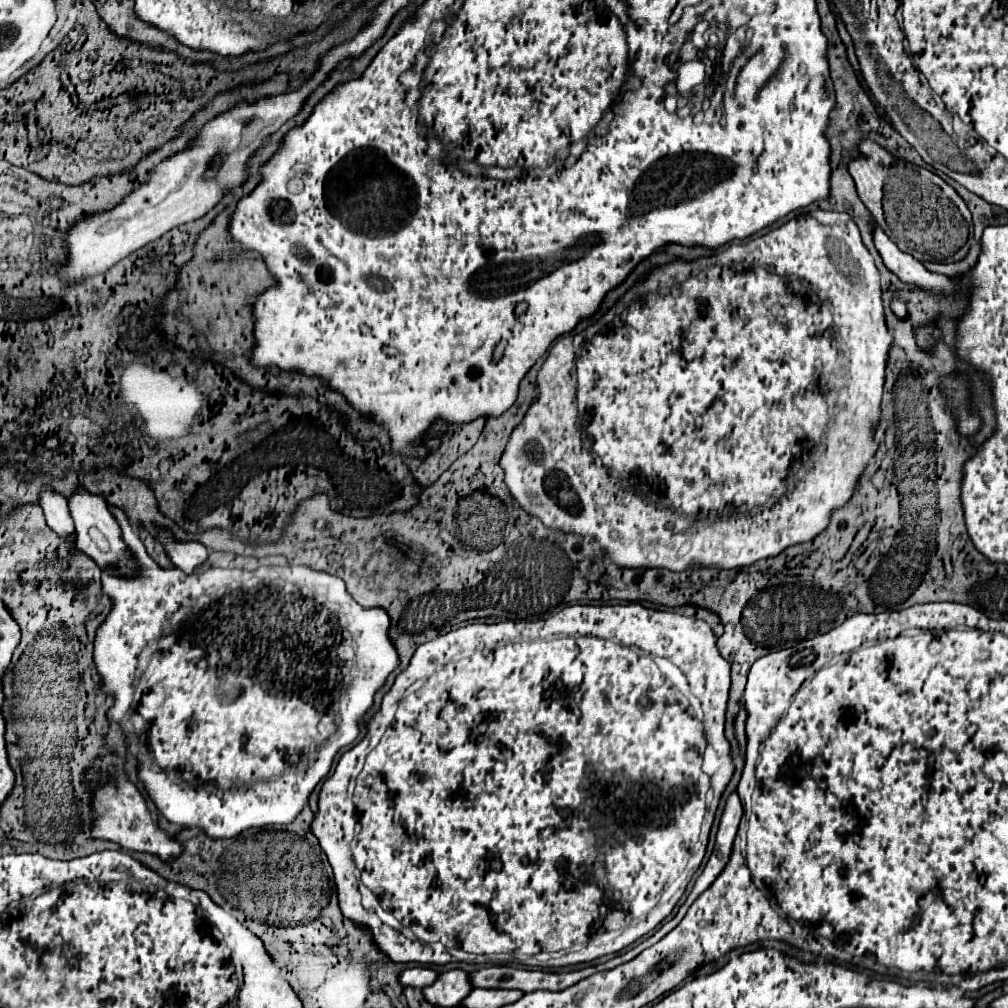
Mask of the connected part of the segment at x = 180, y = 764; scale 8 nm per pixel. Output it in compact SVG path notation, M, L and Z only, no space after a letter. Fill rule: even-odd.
M108 503L108 507L110 507L110 513L114 515L114 519L118 521L118 525L120 525L120 529L122 529L122 541L126 543L126 547L128 547L128 551L130 551L130 555L134 555L134 561L138 563L138 571L136 571L136 575L132 575L132 577L124 577L124 575L118 575L116 571L118 571L118 567L104 567L102 569L102 591L104 591L104 595L108 595L110 597L110 601L112 601L112 609L110 609L110 615L104 619L104 623L102 623L102 627L98 627L98 631L96 631L96 637L94 637L94 663L96 663L96 671L98 671L98 677L100 677L100 691L104 693L104 695L108 695L108 697L114 697L115 704L112 708L108 709L108 713L106 713L107 717L110 719L114 719L122 725L122 731L126 733L126 739L128 739L128 753L130 755L134 755L136 759L138 759L138 779L144 783L144 787L146 787L146 791L148 791L148 795L150 795L150 799L154 801L154 805L158 807L158 811L170 821L170 823L174 823L174 825L184 825L184 827L196 827L196 829L200 829L206 837L210 837L210 839L224 839L224 837L234 837L234 835L240 835L244 829L250 829L250 827L264 827L264 825L276 825L276 823L292 823L300 813L302 813L302 809L308 805L308 797L310 797L310 793L314 791L314 787L328 775L328 771L330 771L330 767L332 767L332 763L334 763L334 757L336 757L336 753L344 747L344 745L350 745L356 737L358 737L358 733L360 733L360 721L364 719L364 715L368 713L368 709L374 705L374 695L376 695L376 691L380 689L380 687L384 687L384 683L386 683L386 679L388 679L388 675L400 665L400 659L398 659L398 649L394 647L394 643L390 643L390 635L388 635L388 629L390 629L390 615L386 615L386 611L382 611L380 607L372 607L370 609L363 609L356 601L354 601L354 597L348 593L346 589L346 584L340 577L336 577L336 575L330 575L330 573L326 573L326 571L316 571L316 569L312 569L312 567L308 567L308 565L296 565L296 567L292 567L292 565L284 565L284 567L274 567L274 565L270 565L270 567L258 567L258 569L254 569L254 571L244 571L244 569L222 569L222 567L210 567L210 569L206 569L206 571L200 571L200 569L196 569L194 573L190 573L190 575L184 575L178 567L172 567L172 569L162 569L148 553L146 553L146 549L144 549L144 543L140 541L140 537L138 537L138 533L134 531L134 527L130 525L130 521L128 521L128 515L126 515L126 511L122 511L120 507L116 507L116 505L110 505ZM192 591L204 591L200 597L192 597ZM178 595L188 595L188 599L186 601L182 601L182 603L178 603L176 601L176 597ZM180 607L188 607L188 615L186 615L186 619L180 623L180 627L174 631L174 633L168 633L168 635L164 635L162 633L162 629L164 629L164 625L166 625L166 619L174 613L174 611L178 611ZM150 639L158 639L158 651L154 651L152 653L152 657L150 657L150 661L148 661L148 665L146 665L146 669L142 669L138 675L136 675L136 657L138 657L138 653L142 651L142 647L144 647L144 643L146 641L150 641Z

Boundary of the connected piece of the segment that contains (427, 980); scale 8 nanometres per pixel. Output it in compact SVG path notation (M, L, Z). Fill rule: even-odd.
M412 967L400 973L400 983L410 987L428 987L438 977L438 971L430 967Z

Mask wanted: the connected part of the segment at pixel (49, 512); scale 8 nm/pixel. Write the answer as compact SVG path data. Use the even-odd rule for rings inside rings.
M42 489L38 493L38 503L44 509L46 523L58 533L58 535L68 535L74 531L74 523L68 515L68 503L64 495L52 489Z

